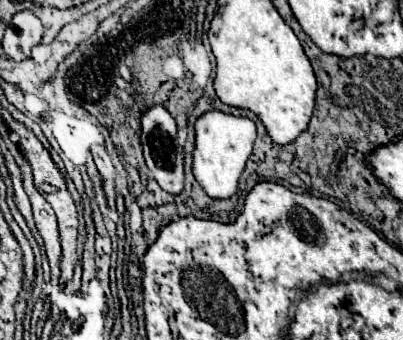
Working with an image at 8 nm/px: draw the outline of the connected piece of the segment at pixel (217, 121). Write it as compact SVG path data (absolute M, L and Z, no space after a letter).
M210 109L194 123L196 149L194 149L194 177L210 197L232 197L238 189L238 179L244 171L246 159L252 153L256 139L256 125L246 115L230 115Z

